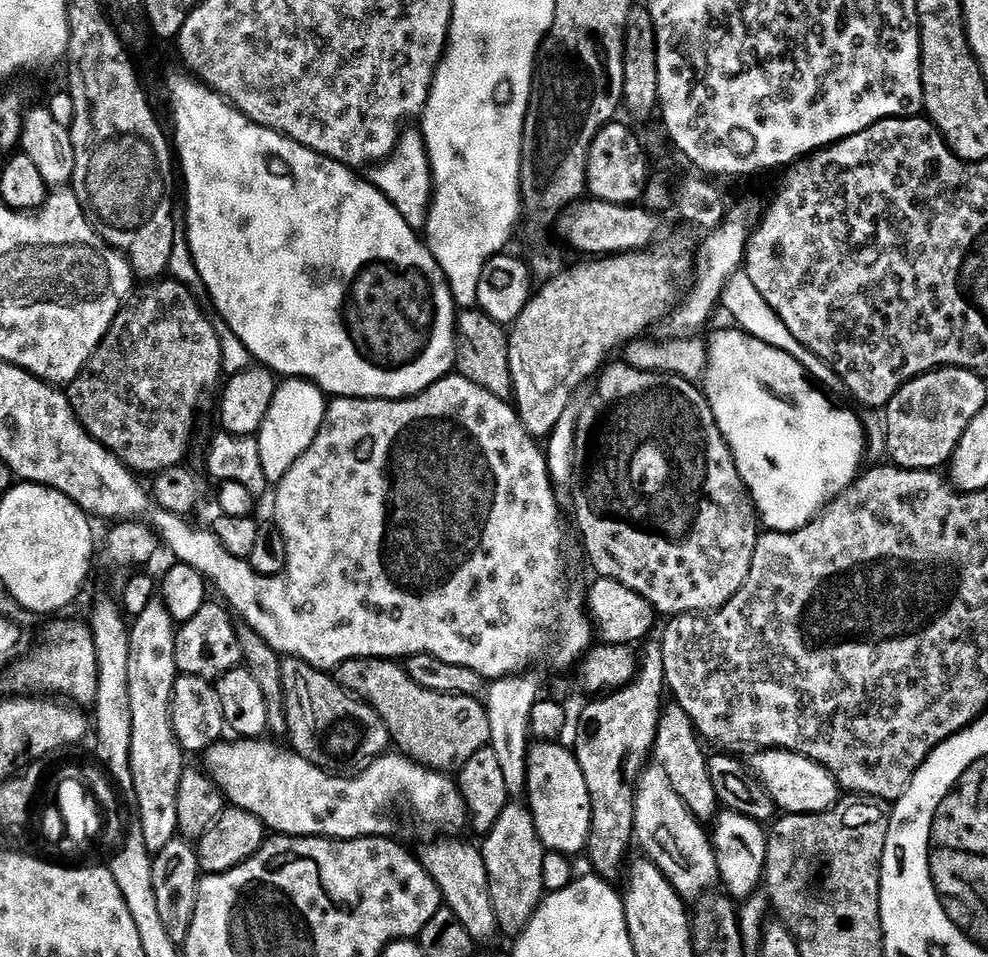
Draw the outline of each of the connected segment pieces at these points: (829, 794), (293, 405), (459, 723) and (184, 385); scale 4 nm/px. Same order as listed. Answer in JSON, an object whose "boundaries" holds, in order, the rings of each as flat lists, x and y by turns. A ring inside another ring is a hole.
{"boundaries":[[[765,747,750,762,751,771,756,771,758,779,764,783,766,791,772,795,772,800,784,814,803,814,805,812,827,812,842,796,842,789,836,782,836,777,806,758,800,752,787,752,785,748],[833,803,833,804,832,804]],[[287,377,277,385,270,410,267,411,257,437,261,464,269,483,279,483,289,472,290,466,313,445,314,438,324,425,327,405,325,393,299,377]],[[374,658,347,660,335,669,334,679,379,714,388,727,391,743,397,744,401,753,429,769,459,769,489,747,491,722,485,705,477,697,430,690,414,682,403,663]],[[168,279,149,283,140,297,137,295,116,315,116,322,104,341,97,346,80,375,66,388,70,406,76,411,82,427,136,474,157,474,185,463,184,455,192,444,200,399,207,388,221,383,220,336,215,326,208,321,190,289]]]}

